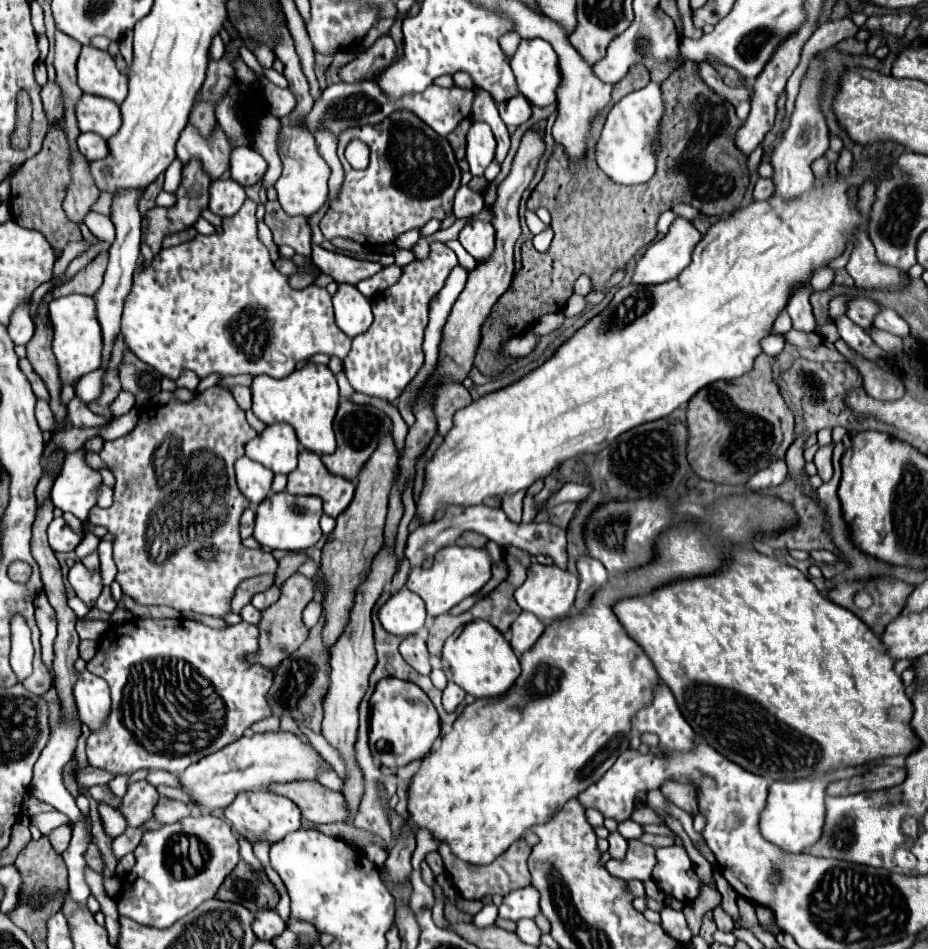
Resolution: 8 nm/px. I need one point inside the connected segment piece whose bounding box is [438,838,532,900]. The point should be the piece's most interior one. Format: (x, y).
(508, 872)

